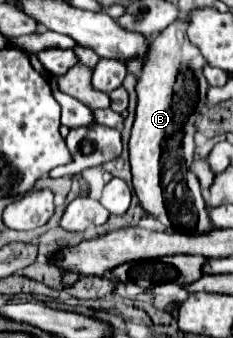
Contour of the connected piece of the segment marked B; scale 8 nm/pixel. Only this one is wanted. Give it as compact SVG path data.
M178 16L170 28L162 30L150 42L150 52L136 84L138 108L130 138L132 184L140 206L166 228L194 234L214 228L206 204L200 198L200 182L190 170L196 148L196 118L206 104L208 92L208 80L202 72L204 66L204 56L186 36L186 16Z

